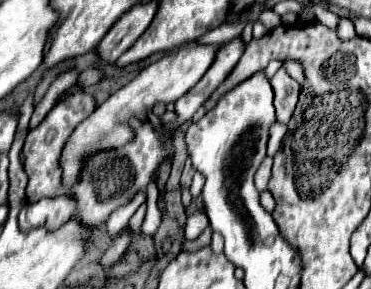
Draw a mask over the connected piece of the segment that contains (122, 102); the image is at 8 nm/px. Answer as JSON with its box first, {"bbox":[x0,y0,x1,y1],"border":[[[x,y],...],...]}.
{"bbox":[59,46,217,186],"border":[[[191,46],[191,48],[181,48],[159,62],[149,64],[143,68],[137,78],[133,78],[127,86],[123,86],[119,92],[115,92],[109,100],[105,100],[91,116],[87,116],[69,136],[69,140],[63,146],[59,166],[61,166],[61,184],[63,186],[75,186],[79,180],[79,174],[83,170],[83,164],[87,158],[91,158],[97,152],[105,150],[115,150],[125,144],[129,144],[135,138],[135,130],[131,128],[131,120],[141,120],[149,122],[149,112],[157,102],[177,102],[193,84],[199,80],[207,68],[211,66],[211,60],[215,58],[217,46]]]}

